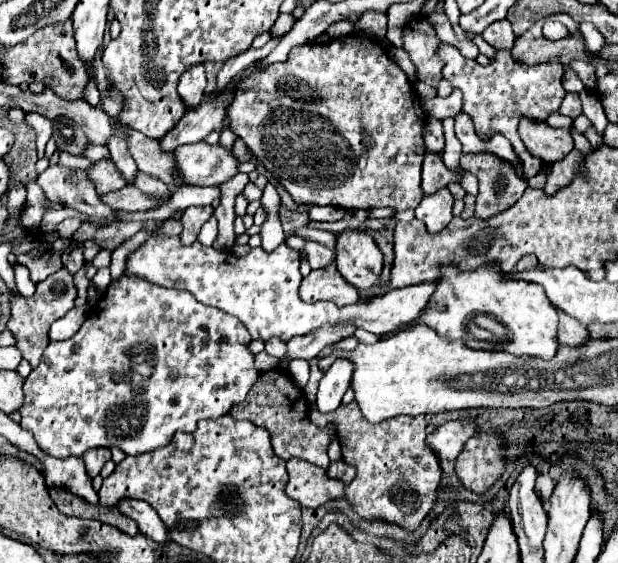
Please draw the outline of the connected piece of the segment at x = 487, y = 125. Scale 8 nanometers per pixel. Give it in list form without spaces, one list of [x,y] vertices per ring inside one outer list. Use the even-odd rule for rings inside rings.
[[[440,44],[438,48],[440,58],[446,62],[444,78],[450,80],[458,90],[464,94],[462,112],[468,114],[474,122],[474,130],[480,138],[492,138],[494,134],[504,134],[520,158],[524,166],[524,178],[532,178],[542,170],[542,160],[534,158],[524,142],[518,136],[518,122],[522,118],[544,122],[552,112],[558,112],[560,100],[566,94],[562,88],[562,74],[564,66],[558,62],[548,64],[534,64],[524,66],[512,60],[508,50],[497,50],[496,58],[487,66],[482,66],[476,60],[464,58],[454,46]]]

